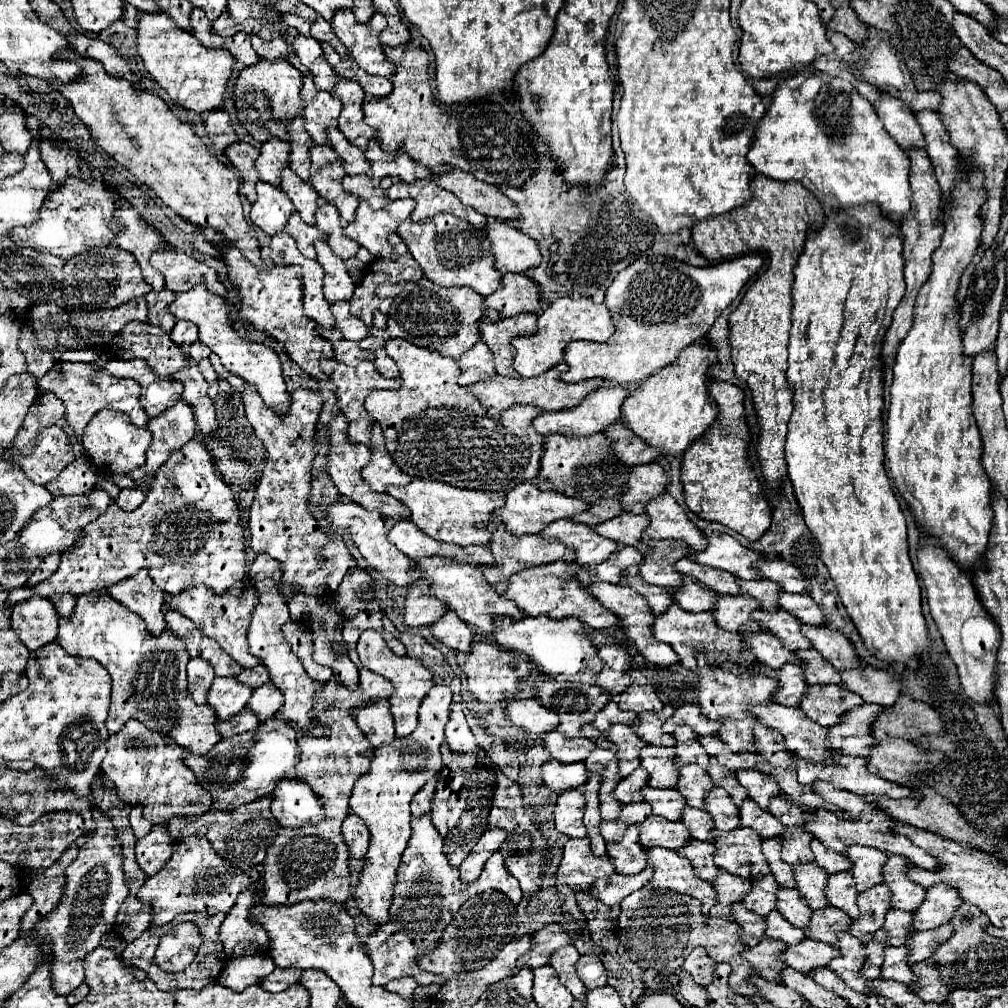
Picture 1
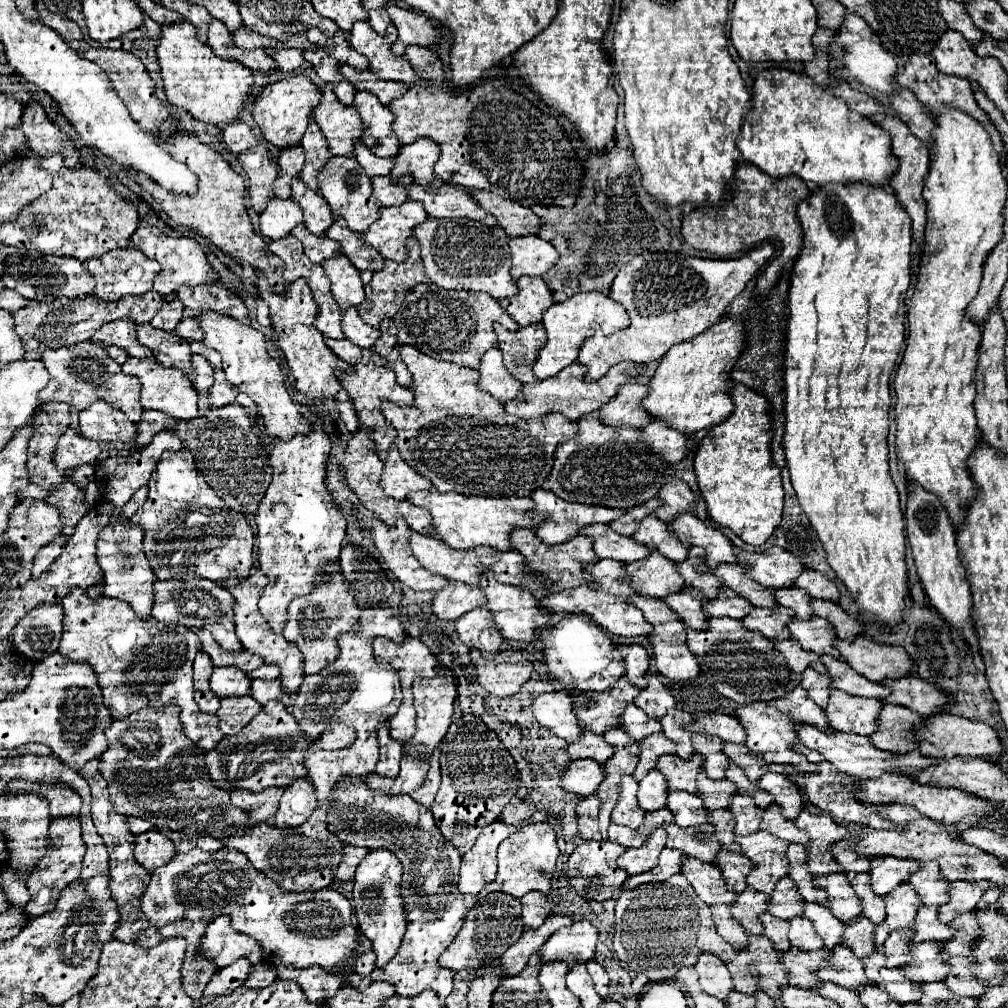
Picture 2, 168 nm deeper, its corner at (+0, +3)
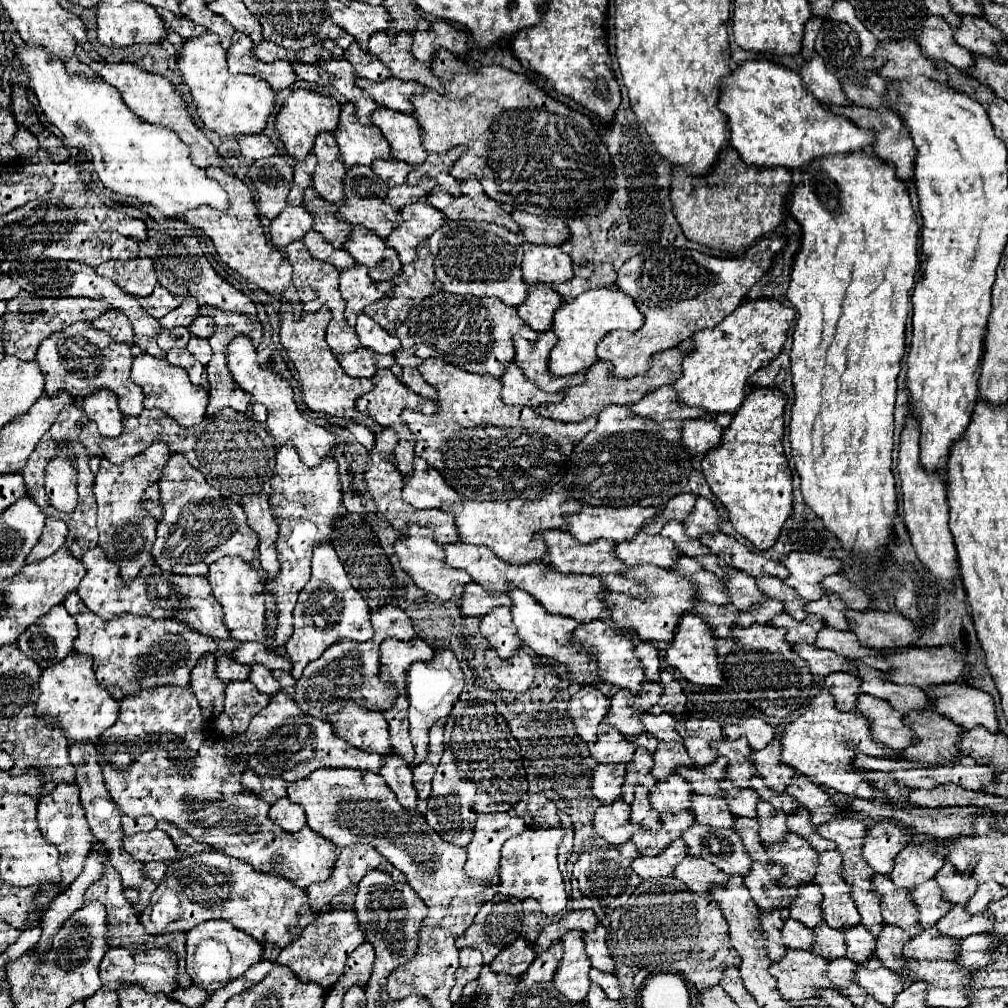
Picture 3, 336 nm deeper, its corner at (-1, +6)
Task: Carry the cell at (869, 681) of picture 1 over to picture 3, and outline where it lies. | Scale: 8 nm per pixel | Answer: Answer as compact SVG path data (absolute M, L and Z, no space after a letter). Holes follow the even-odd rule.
M958 683L958 685L938 685L938 689L926 689L926 693L930 693L930 701L934 701L934 707L932 707L934 711L950 717L952 721L956 721L964 729L984 727L990 733L998 733L998 719L996 719L994 701L982 689L976 689L966 683Z

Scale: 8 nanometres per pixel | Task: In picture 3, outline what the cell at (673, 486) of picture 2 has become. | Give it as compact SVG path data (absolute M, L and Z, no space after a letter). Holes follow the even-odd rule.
M698 497L694 513L690 513L690 517L684 521L686 533L690 533L690 537L700 537L704 533L718 533L720 531L720 519L718 519L718 509L704 497Z

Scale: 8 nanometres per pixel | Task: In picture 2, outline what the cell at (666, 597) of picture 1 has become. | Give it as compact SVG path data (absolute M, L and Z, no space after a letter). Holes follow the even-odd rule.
M685 586L681 592L677 590L677 592L673 592L673 594L667 594L663 600L665 600L665 604L667 604L673 612L677 612L677 616L679 616L681 620L685 620L683 624L685 624L687 628L695 628L695 630L707 628L707 624L705 624L705 618L707 618L707 616L701 612L703 596L701 596L699 592L695 592L695 588Z

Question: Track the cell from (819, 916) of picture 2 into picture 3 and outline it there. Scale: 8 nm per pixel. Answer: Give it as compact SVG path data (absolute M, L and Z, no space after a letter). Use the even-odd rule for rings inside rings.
M858 925L854 929L844 929L846 943L848 943L848 959L854 963L866 963L876 953L876 937L864 929L864 925Z

